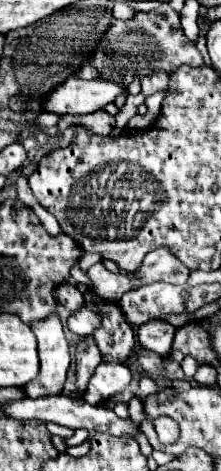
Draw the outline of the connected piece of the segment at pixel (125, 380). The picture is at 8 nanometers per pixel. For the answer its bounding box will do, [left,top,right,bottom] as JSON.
[82,361,132,405]

